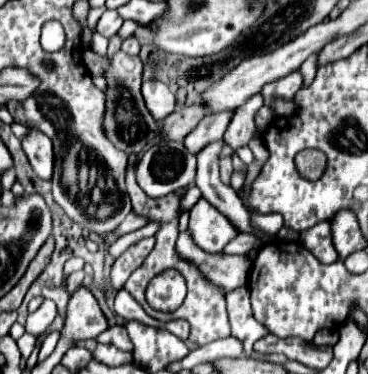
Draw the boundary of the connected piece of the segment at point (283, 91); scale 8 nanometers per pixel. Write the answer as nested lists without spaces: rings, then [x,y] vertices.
[[[293,71],[293,73],[285,75],[285,77],[281,77],[281,79],[273,81],[273,83],[267,83],[261,89],[261,93],[265,95],[265,105],[271,105],[273,99],[285,99],[285,101],[289,101],[301,89],[301,85],[303,85],[301,71]]]

